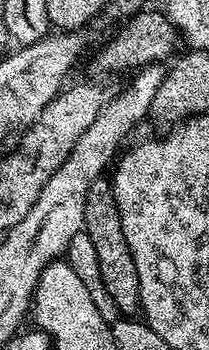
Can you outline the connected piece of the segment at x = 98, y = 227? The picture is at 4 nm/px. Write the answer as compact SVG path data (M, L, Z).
M102 179L91 183L91 191L87 191L87 207L83 210L83 219L85 220L83 231L95 247L101 282L103 287L107 287L107 295L111 295L118 314L136 314L141 307L139 271L135 271L135 259L131 259L131 247L127 247L127 235L123 235L119 207L115 203L115 195L108 180Z

